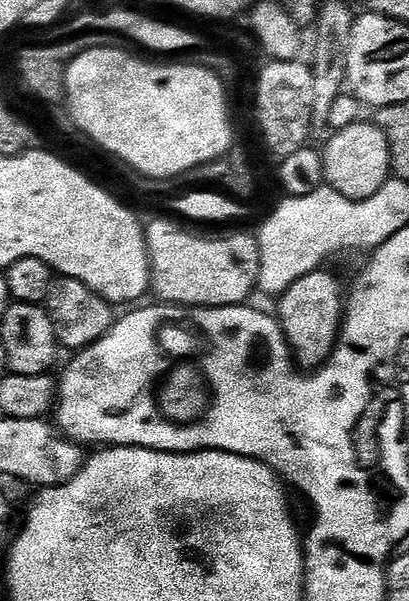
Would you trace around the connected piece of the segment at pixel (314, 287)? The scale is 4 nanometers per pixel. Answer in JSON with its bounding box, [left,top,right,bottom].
[277,268,346,370]

